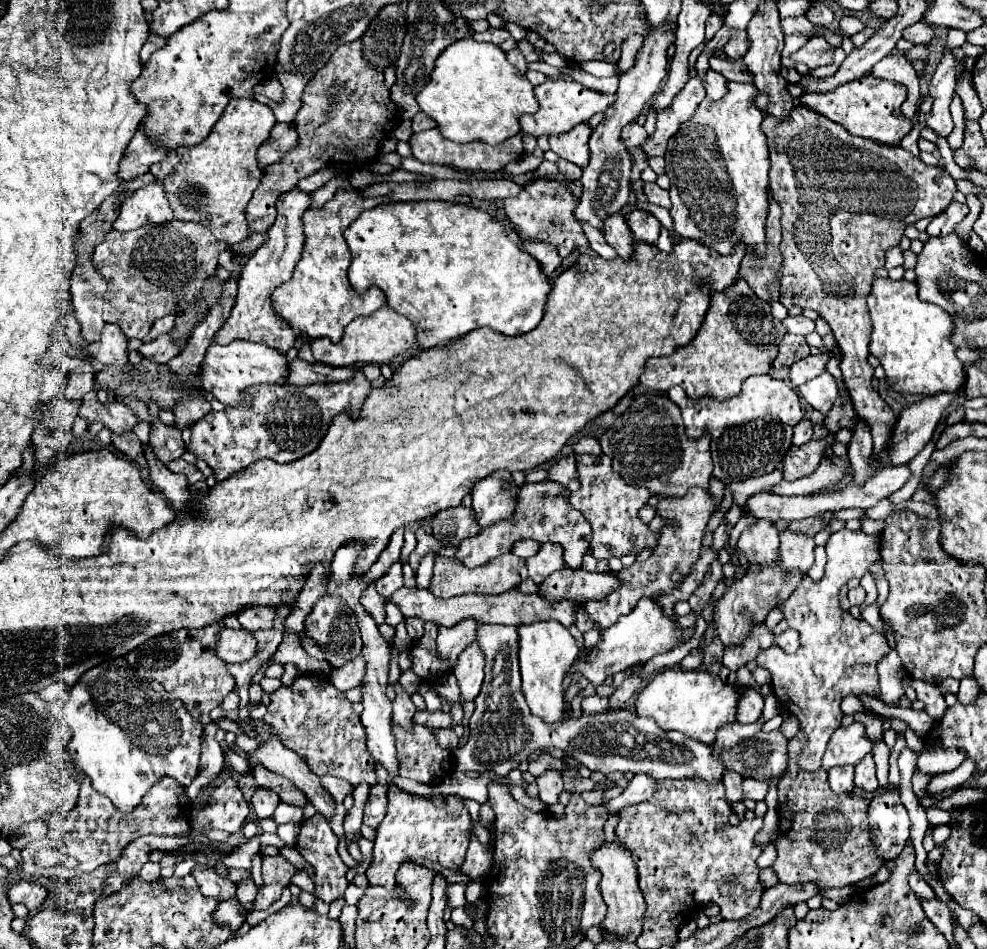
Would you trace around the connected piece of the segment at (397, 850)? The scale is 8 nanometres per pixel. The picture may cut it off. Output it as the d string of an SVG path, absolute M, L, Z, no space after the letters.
M389 785L389 789L391 789L389 809L383 823L377 829L373 861L365 869L369 885L381 885L387 890L392 890L396 884L395 875L399 865L407 857L423 857L441 867L449 867L453 871L459 869L465 861L465 851L469 847L469 825L471 825L471 817L469 811L463 807L463 799L457 795L447 795L445 807L437 809L425 797L405 793L395 785Z

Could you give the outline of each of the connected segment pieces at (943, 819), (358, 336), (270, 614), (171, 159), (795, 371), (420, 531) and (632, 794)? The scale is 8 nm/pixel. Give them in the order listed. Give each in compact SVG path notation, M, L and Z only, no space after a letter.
M927 809L927 823L937 827L937 825L945 825L949 821L949 811L942 809Z
M383 305L381 309L377 309L375 313L371 313L367 317L359 317L359 319L351 321L345 327L345 333L343 333L339 343L333 343L329 337L311 339L313 357L319 363L325 363L331 367L351 367L355 363L377 363L377 365L381 365L381 363L387 363L393 357L405 353L413 345L415 345L415 325L407 317L395 313L387 305Z
M243 609L243 613L239 613L237 619L243 625L243 629L257 631L257 629L271 629L275 617L277 611L273 609Z
M169 151L169 153L167 153L167 159L161 161L161 163L151 165L149 171L150 173L155 173L157 180L162 182L167 175L174 173L174 168L179 162L180 159L175 155L175 151Z
M823 353L823 355L809 355L809 357L793 363L791 371L789 371L791 383L793 385L803 385L805 381L811 381L813 377L821 375L827 367L827 361L829 361L829 355Z
M424 519L424 525L419 527L416 531L417 545L408 558L408 564L414 571L418 569L422 558L427 553L438 552L443 548L443 544L440 541L427 536L427 526L430 527L431 525L425 525Z
M635 775L631 781L629 781L629 787L619 795L615 797L615 801L611 801L611 805L605 805L609 813L615 813L627 805L633 805L633 803L641 803L641 801L647 801L653 797L655 793L655 785L657 781L651 781L651 777L643 777L643 775Z

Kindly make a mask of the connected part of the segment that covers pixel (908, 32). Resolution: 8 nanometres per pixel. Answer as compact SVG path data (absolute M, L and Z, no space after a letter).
M917 21L913 25L909 25L905 31L903 31L903 39L919 45L919 43L931 43L933 39L933 29L925 23L925 21Z

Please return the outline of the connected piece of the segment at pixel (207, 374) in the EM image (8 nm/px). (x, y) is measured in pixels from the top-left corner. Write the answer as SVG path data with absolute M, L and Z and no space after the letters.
M231 341L229 345L211 343L207 347L201 367L203 367L201 369L203 391L215 395L215 399L225 405L241 405L243 389L261 383L283 383L283 377L287 375L287 359L283 353L263 343L251 343L251 341Z

